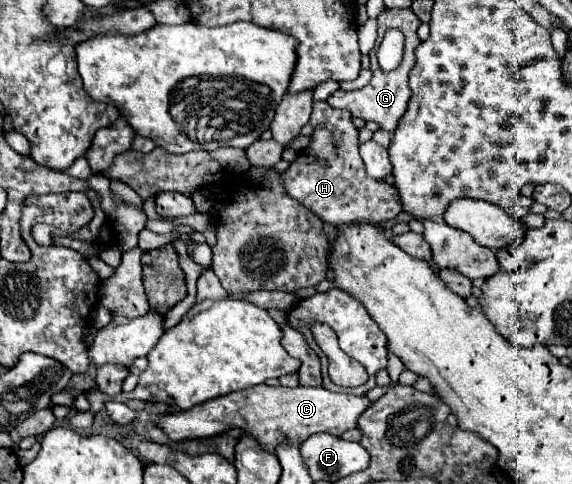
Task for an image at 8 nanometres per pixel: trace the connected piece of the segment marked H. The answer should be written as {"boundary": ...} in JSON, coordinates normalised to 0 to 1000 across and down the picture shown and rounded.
{"boundary":[[[549,211],[542,256],[549,260],[545,302],[524,314],[507,347],[493,360],[497,393],[580,467],[629,459],[668,463],[689,455],[703,438],[696,393],[671,372],[643,368],[636,335],[626,318],[626,269],[615,256],[615,240],[605,227],[584,227],[570,211]]]}

